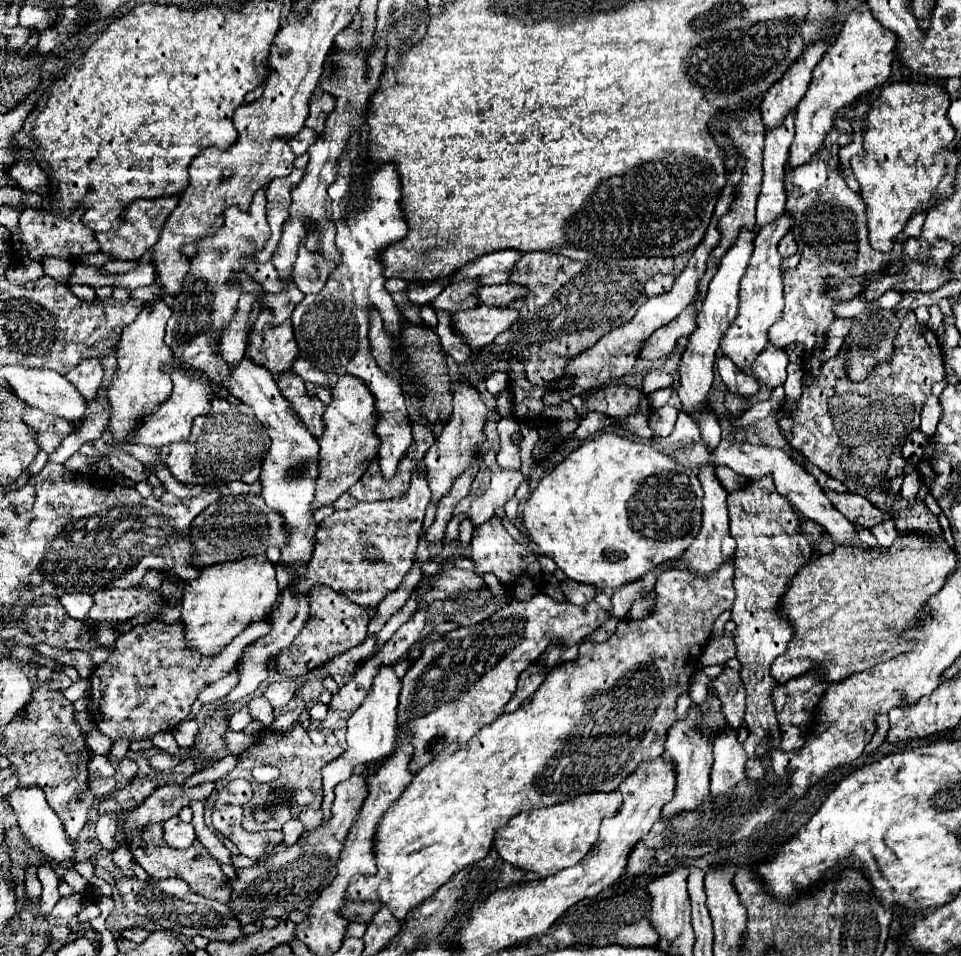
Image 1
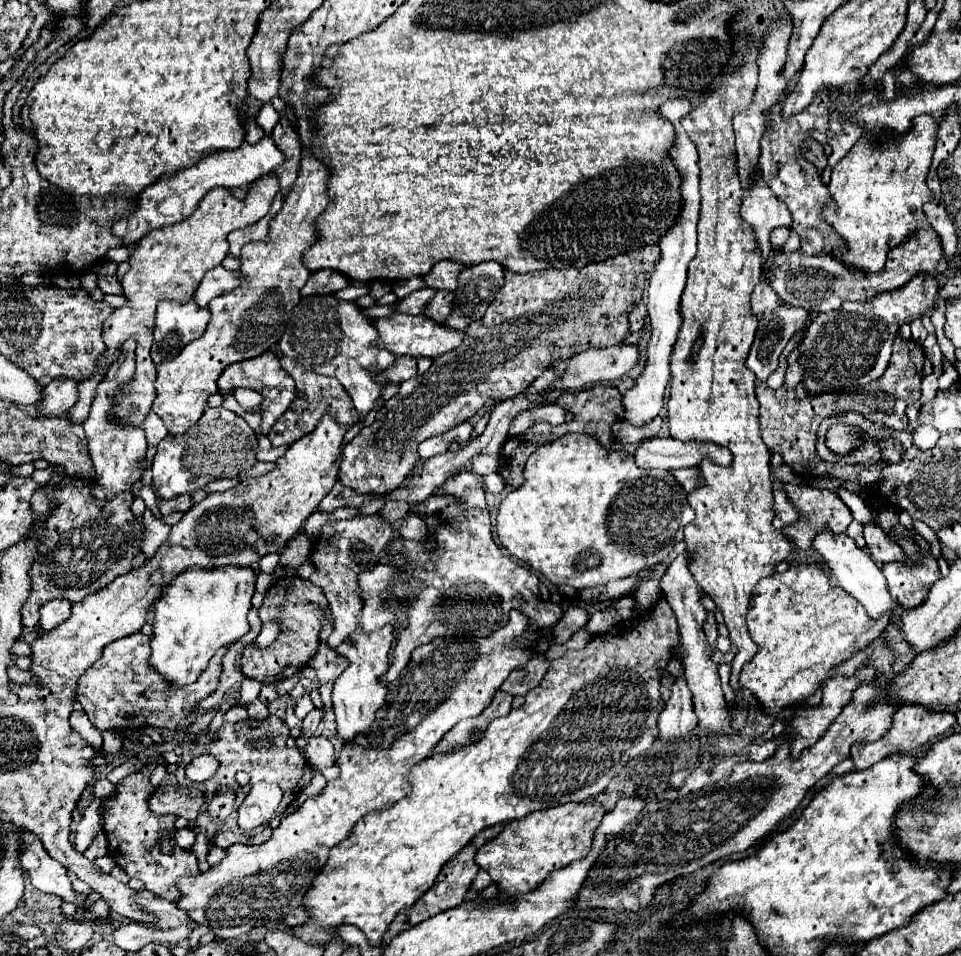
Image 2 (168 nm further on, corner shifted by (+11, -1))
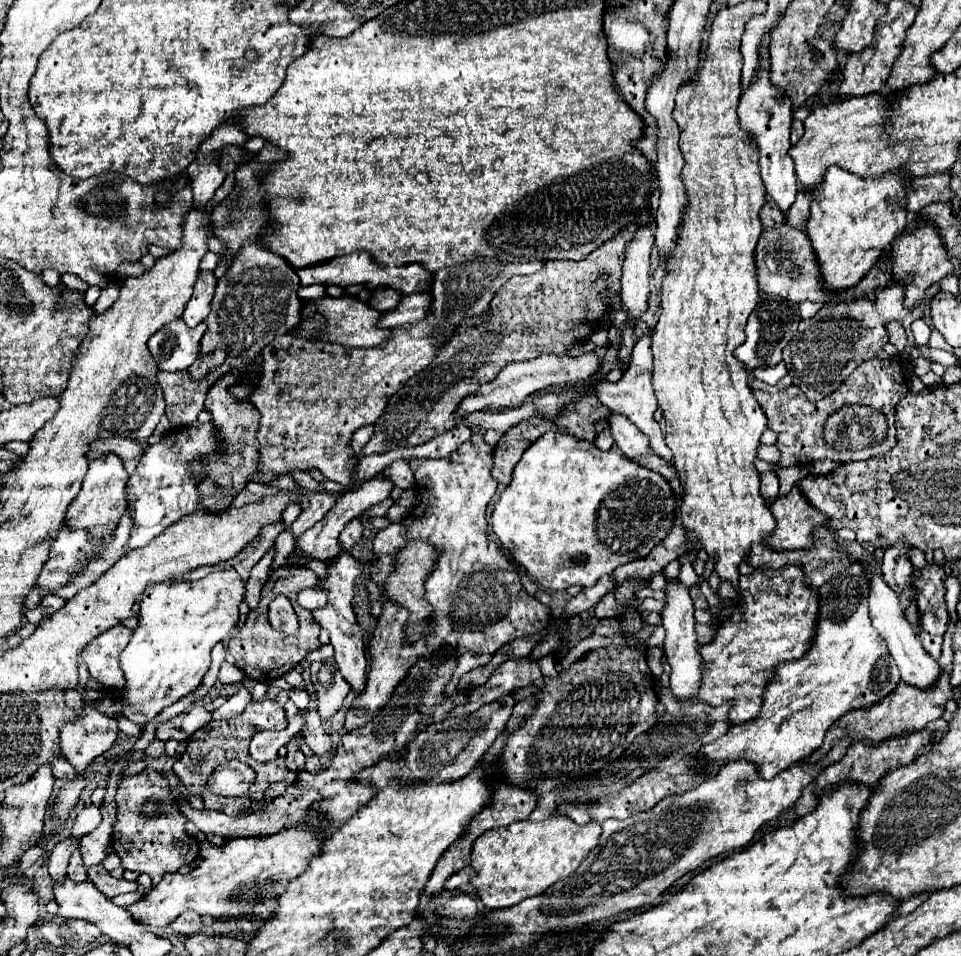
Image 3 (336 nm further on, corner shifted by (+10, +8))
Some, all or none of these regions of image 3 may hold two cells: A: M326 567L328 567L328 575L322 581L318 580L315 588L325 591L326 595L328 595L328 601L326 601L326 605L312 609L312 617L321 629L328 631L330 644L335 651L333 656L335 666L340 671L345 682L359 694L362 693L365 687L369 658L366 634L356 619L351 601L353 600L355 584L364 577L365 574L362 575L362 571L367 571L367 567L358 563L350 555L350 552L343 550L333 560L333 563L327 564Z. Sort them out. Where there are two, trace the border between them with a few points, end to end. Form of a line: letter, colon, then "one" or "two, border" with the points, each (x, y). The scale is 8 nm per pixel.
A: one

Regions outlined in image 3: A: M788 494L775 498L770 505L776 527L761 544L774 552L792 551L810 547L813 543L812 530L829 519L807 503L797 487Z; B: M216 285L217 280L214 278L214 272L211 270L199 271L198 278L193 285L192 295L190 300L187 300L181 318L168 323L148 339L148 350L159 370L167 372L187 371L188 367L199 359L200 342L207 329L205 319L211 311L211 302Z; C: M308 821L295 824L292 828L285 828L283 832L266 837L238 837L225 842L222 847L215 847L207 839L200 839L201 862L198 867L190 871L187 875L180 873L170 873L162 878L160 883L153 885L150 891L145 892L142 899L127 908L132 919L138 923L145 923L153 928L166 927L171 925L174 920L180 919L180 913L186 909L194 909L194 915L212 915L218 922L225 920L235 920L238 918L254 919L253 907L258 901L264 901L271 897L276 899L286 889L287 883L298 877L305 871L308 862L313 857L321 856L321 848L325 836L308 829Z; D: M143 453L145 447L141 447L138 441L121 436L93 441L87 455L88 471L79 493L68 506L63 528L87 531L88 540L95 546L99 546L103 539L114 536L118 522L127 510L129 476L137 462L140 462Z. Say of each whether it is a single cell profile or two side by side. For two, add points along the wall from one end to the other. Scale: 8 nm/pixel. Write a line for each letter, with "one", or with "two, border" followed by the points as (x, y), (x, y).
A: one
B: two, border (181, 317), (190, 326), (194, 326), (202, 321), (204, 322)
C: one
D: two, border (89, 462), (104, 454), (113, 453), (121, 461), (123, 468), (129, 475)

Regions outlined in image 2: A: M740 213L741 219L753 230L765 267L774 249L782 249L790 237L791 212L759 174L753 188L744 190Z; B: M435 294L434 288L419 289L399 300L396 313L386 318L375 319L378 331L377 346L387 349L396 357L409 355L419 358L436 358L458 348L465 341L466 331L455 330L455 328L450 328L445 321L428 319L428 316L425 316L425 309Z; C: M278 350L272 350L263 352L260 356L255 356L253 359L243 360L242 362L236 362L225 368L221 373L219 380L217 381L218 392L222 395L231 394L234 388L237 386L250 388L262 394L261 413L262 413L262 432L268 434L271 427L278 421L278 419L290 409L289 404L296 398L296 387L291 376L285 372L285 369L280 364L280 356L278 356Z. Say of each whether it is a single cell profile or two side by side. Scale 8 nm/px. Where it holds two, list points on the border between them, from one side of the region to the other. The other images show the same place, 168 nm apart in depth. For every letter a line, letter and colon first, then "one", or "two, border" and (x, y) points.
A: two, border (789, 227), (778, 226), (769, 235), (770, 244), (773, 249)
B: two, border (397, 311), (410, 314), (424, 313)
C: one

